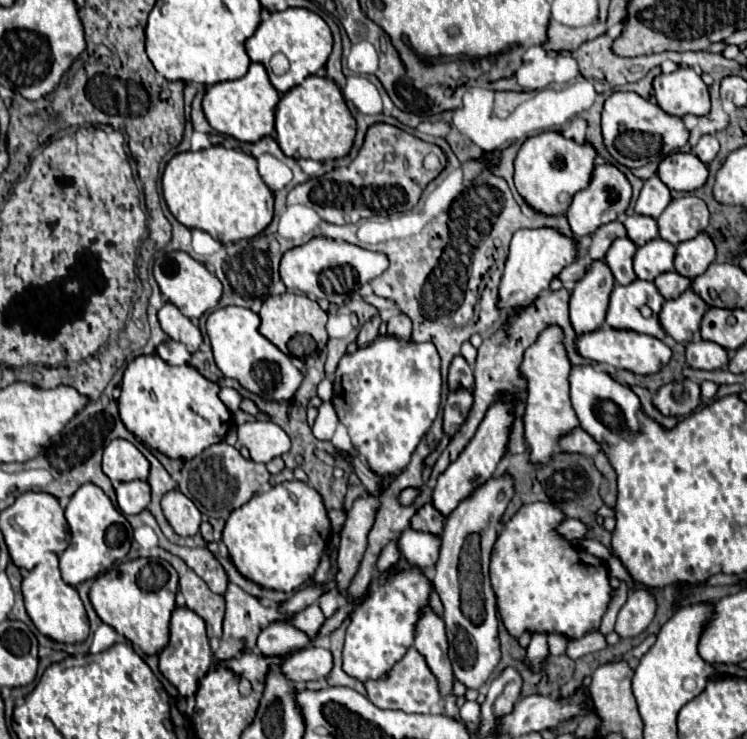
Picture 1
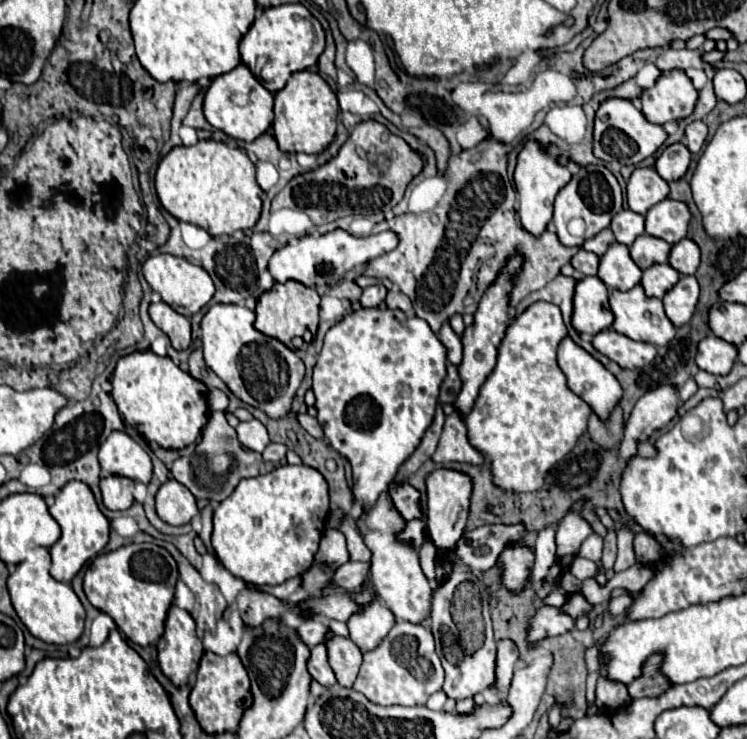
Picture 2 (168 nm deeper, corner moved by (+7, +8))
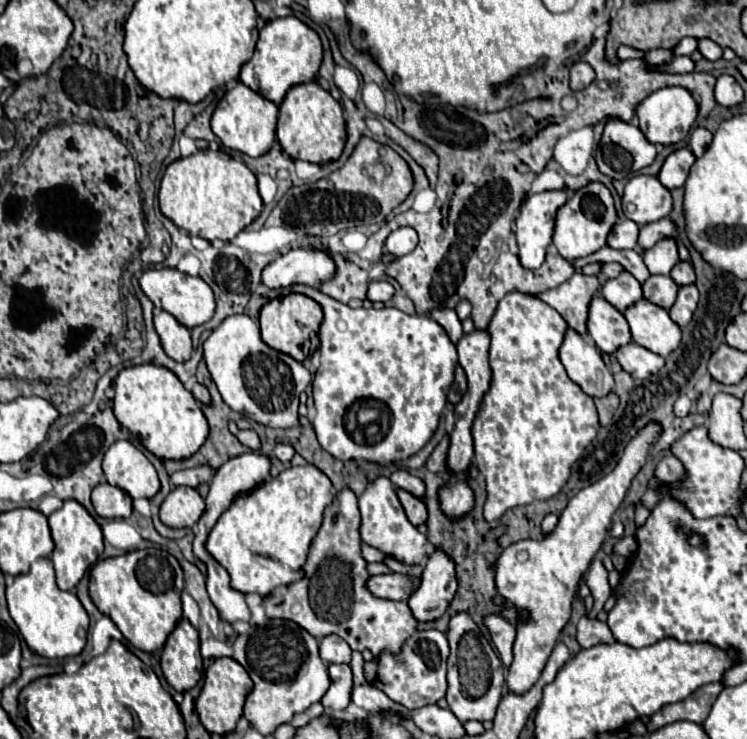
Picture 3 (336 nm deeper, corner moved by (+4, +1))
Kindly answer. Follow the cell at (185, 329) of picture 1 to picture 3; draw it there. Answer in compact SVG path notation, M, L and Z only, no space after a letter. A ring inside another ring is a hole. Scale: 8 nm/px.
M158 311L154 315L154 327L156 333L160 335L162 347L168 357L174 361L188 361L192 355L192 341L190 341L190 331L180 325L170 313Z

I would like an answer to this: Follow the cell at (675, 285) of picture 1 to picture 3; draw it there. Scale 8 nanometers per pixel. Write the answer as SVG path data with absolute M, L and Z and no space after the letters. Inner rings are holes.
M650 275L642 285L642 289L644 289L644 299L660 305L662 309L670 309L678 293L678 285L664 275Z

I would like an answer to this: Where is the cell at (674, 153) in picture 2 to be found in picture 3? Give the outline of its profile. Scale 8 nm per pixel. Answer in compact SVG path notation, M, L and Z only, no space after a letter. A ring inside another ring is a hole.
M682 147L682 149L676 149L674 153L670 153L660 169L660 183L666 187L666 189L676 189L676 187L682 187L684 181L688 179L688 171L690 167L694 165L696 157L690 149Z

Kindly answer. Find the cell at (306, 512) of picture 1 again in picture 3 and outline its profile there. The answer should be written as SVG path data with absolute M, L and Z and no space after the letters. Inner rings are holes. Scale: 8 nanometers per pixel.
M314 465L304 467L290 467L282 471L278 477L260 483L248 493L240 493L232 505L220 515L214 529L208 535L206 551L230 573L232 587L240 593L258 593L258 595L270 595L276 587L290 585L298 575L302 575L302 567L306 563L310 543L314 535L318 533L318 527L322 525L324 509L334 501L332 483L330 479L316 469Z

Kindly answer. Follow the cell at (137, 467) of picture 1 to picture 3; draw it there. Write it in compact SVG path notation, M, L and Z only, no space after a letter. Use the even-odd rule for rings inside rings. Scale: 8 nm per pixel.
M130 441L112 443L104 455L102 469L108 483L124 489L132 499L150 499L160 489L154 465Z

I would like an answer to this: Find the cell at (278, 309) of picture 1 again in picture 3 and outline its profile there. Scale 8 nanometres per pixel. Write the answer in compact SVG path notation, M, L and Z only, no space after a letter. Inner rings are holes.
M290 293L286 297L276 297L272 301L268 301L262 311L260 311L260 333L262 333L262 341L266 345L270 345L276 351L288 353L294 359L303 362L305 357L302 353L302 345L304 341L312 339L312 335L318 335L318 327L322 323L322 309L320 305L302 295L302 293Z

